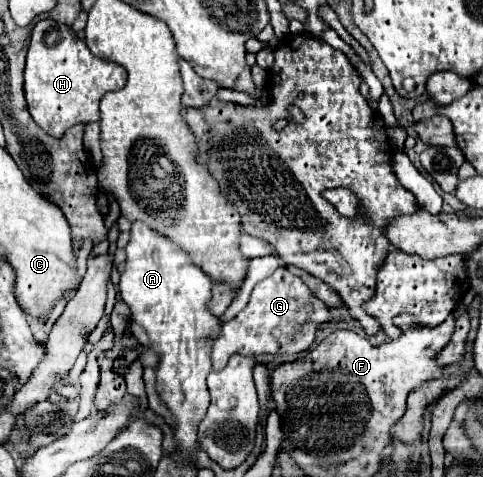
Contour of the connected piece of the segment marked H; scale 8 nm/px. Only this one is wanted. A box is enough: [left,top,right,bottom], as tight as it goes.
[24,19,126,137]

